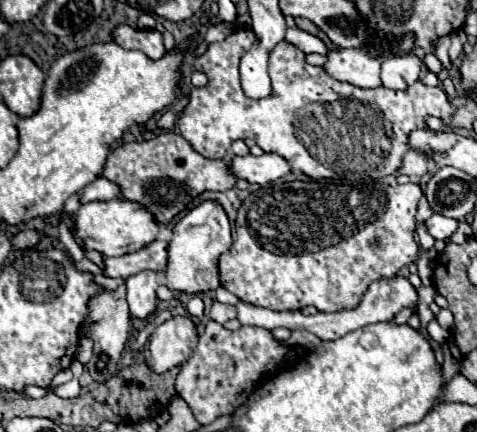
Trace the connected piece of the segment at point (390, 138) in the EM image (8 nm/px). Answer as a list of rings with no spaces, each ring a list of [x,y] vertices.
[[[238,27],[224,41],[208,45],[206,53],[194,61],[198,71],[204,71],[208,85],[190,91],[190,103],[178,117],[180,133],[194,145],[194,149],[208,159],[222,159],[230,155],[230,145],[236,139],[254,139],[266,153],[278,153],[290,161],[292,171],[302,171],[310,177],[324,179],[382,179],[394,173],[402,165],[406,149],[406,137],[412,129],[426,127],[424,117],[436,115],[444,123],[452,117],[452,107],[442,87],[426,87],[420,81],[408,89],[360,89],[350,83],[340,83],[326,73],[324,67],[306,63],[306,53],[288,41],[280,41],[268,55],[268,75],[272,79],[274,95],[266,99],[250,99],[244,95],[240,85],[240,59],[254,45],[254,31]]]

